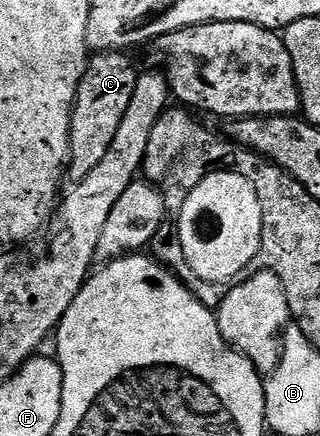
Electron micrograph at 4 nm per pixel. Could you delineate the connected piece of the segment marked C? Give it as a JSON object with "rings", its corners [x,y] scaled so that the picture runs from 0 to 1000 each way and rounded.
{"rings":[[[300,119],[284,126],[269,165],[256,174],[250,197],[238,204],[238,236],[225,250],[219,275],[219,349],[206,399],[228,420],[253,417],[281,404],[331,349],[344,349],[344,330],[356,330],[356,310],[369,303],[369,284],[381,284],[381,266],[394,266],[394,248],[406,248],[406,229],[419,222],[419,193],[431,177],[431,158],[388,119]]]}

